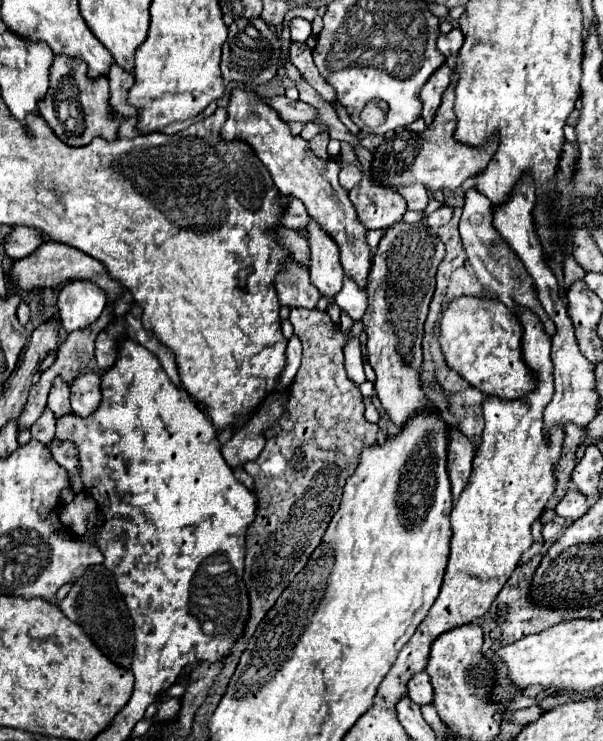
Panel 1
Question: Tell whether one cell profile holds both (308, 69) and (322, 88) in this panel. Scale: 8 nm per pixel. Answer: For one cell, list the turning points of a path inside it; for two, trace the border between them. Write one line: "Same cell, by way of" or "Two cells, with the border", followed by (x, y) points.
Same cell, by way of (316, 79)

